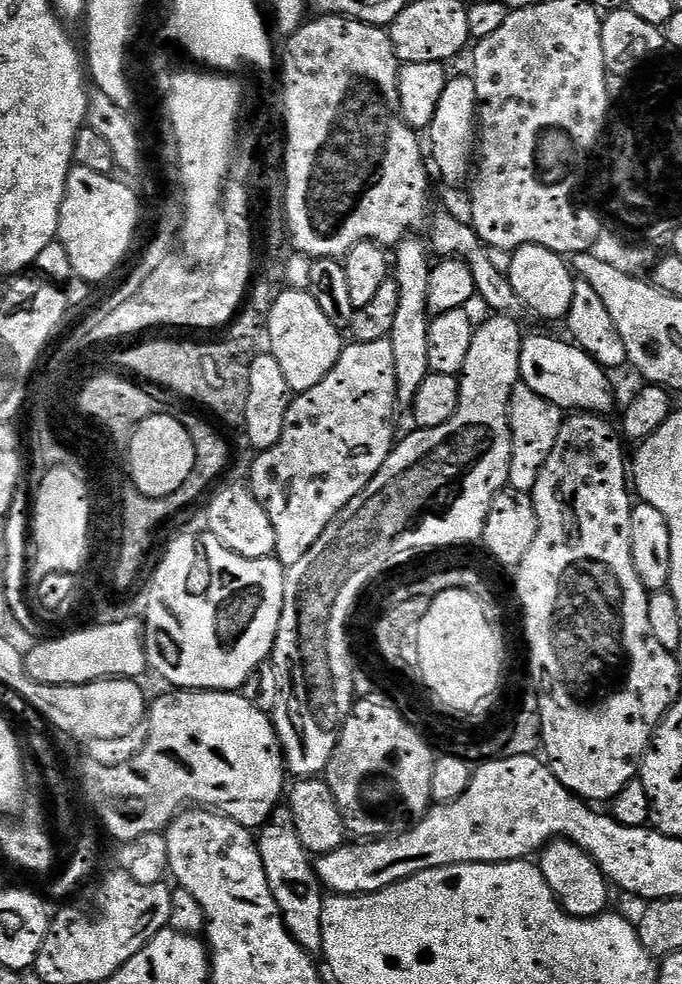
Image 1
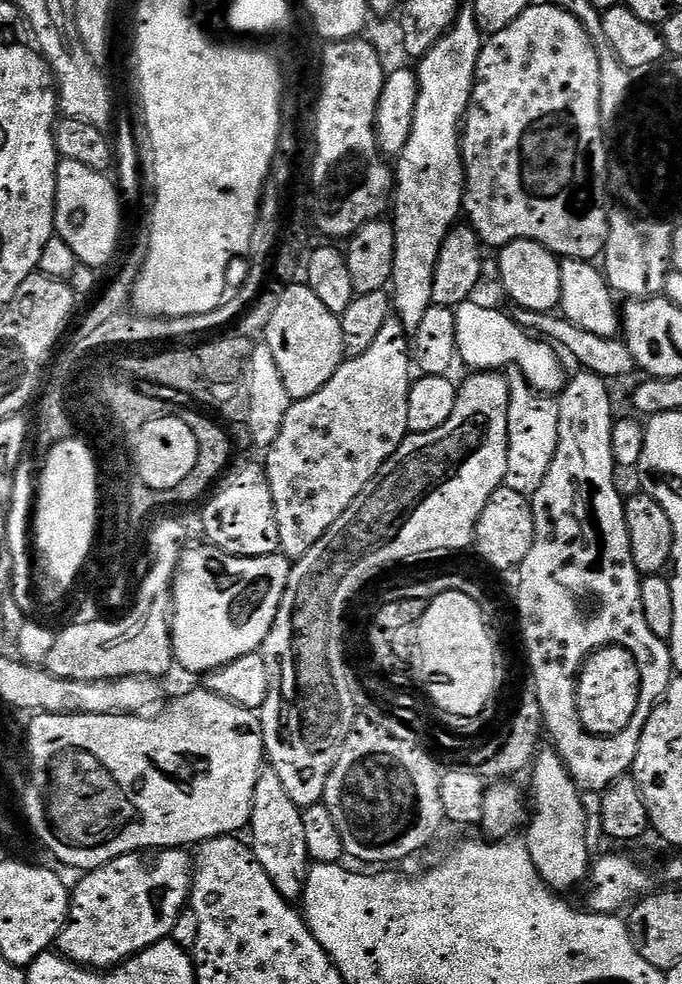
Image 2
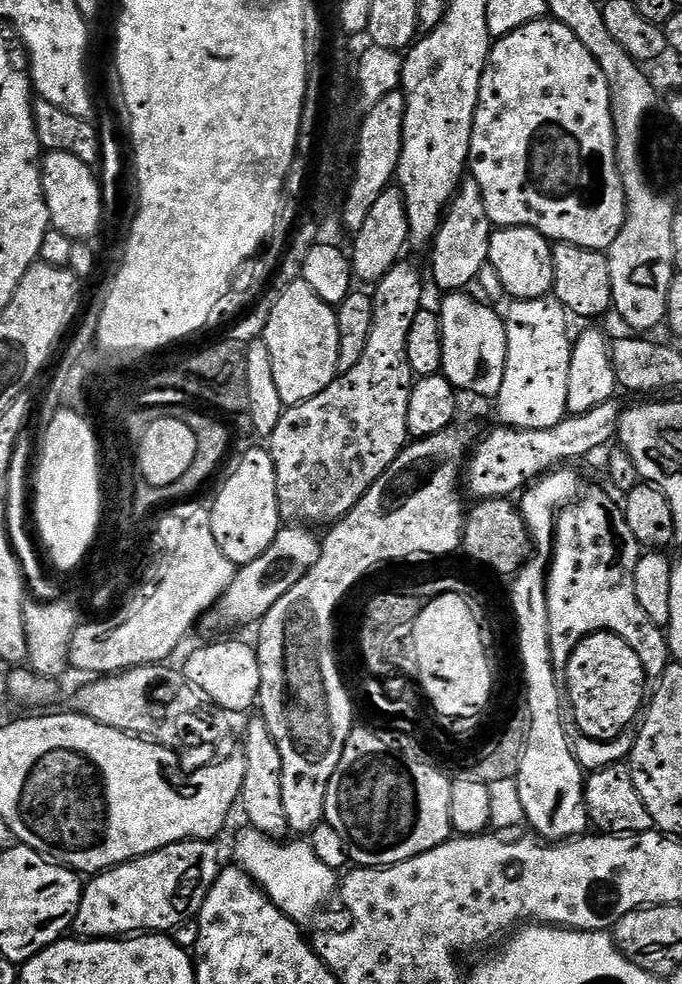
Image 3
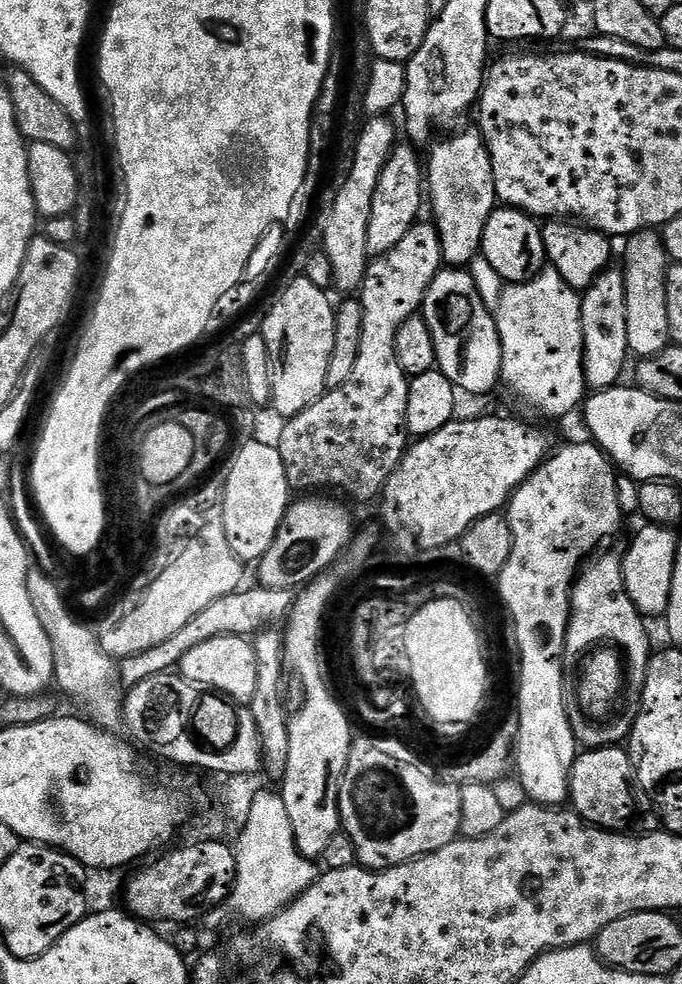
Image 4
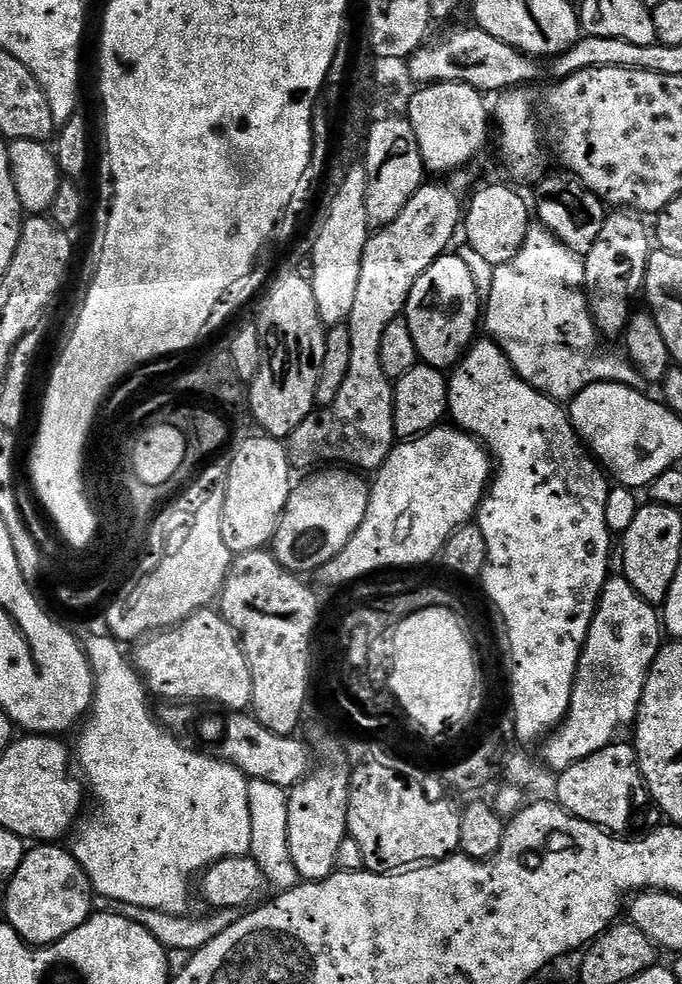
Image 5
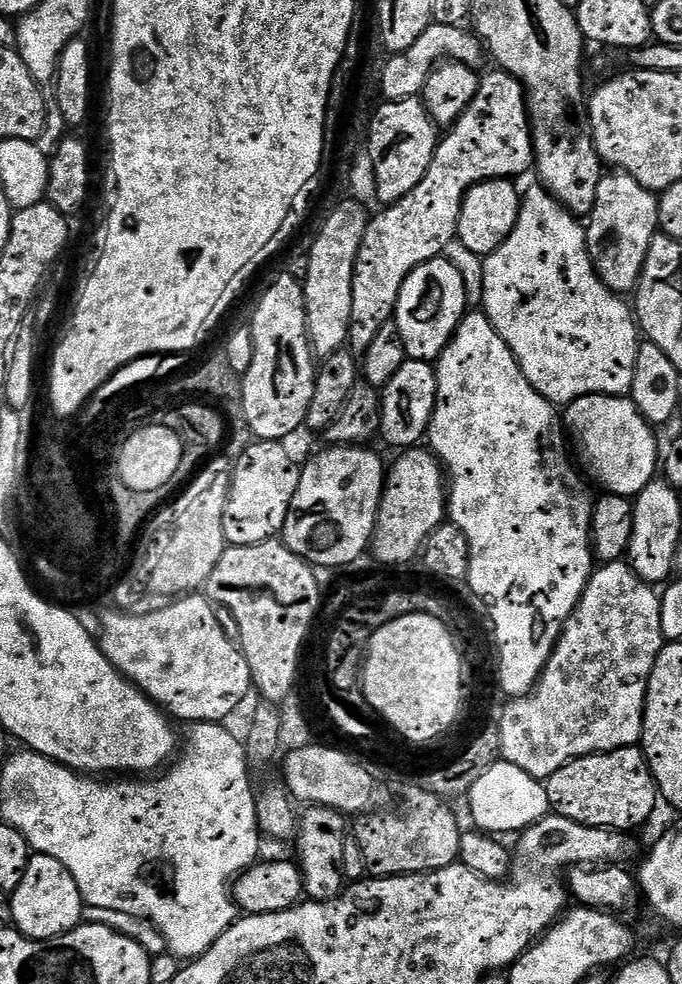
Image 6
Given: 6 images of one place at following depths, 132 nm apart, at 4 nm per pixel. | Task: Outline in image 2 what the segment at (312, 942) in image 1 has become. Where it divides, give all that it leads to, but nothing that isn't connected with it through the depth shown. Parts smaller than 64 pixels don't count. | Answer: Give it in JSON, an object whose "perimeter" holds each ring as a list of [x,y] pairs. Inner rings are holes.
{"perimeter":[[[270,766],[261,771],[258,782],[254,786],[254,802],[252,803],[252,822],[250,825],[250,847],[256,855],[257,862],[266,870],[270,882],[289,902],[296,902],[304,895],[304,881],[308,878],[310,861],[306,846],[306,830],[302,827],[302,809],[286,794],[286,786],[282,786],[282,778]]]}

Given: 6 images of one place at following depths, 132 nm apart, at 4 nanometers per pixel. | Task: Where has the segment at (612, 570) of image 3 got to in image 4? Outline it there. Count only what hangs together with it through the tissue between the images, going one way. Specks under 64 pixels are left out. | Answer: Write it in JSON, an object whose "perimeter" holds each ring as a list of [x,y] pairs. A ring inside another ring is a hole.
{"perimeter":[[[612,552],[599,556],[597,555],[577,575],[573,583],[572,611],[568,618],[568,629],[564,639],[564,656],[570,658],[578,655],[579,657],[597,646],[624,644],[622,652],[626,657],[627,671],[631,675],[633,672],[636,678],[642,678],[646,674],[654,651],[652,640],[648,637],[648,628],[644,625],[647,624],[645,617],[640,615],[634,602],[630,602],[630,594],[626,594],[623,559]]]}

